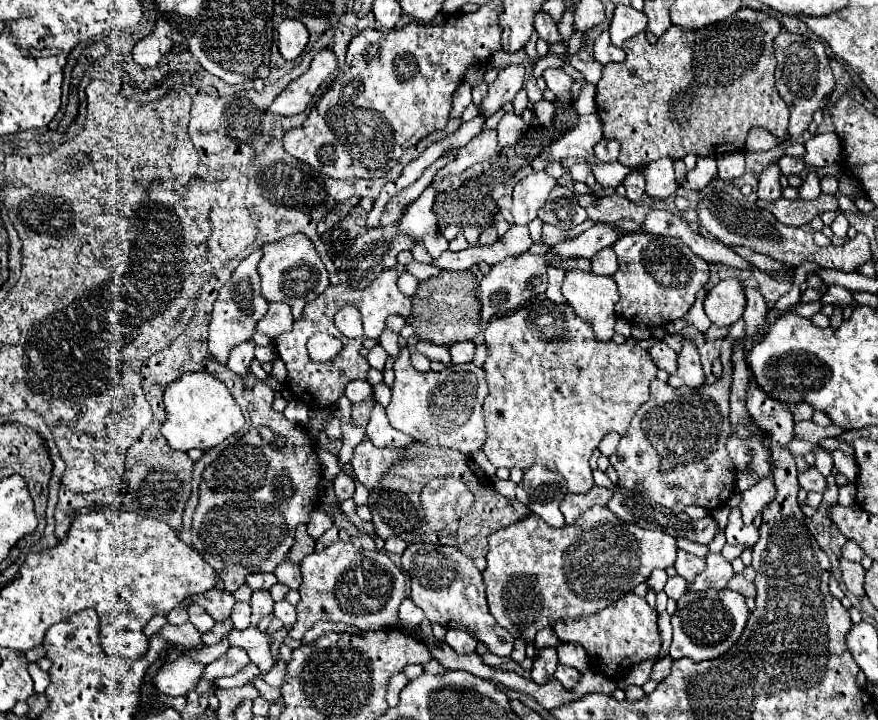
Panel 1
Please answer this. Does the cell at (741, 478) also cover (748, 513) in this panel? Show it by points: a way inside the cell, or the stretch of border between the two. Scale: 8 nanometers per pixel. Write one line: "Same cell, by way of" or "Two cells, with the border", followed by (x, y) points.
Two cells, with the border (741, 494), (743, 493), (743, 491), (751, 489), (753, 485), (756, 485), (760, 481), (760, 478)

